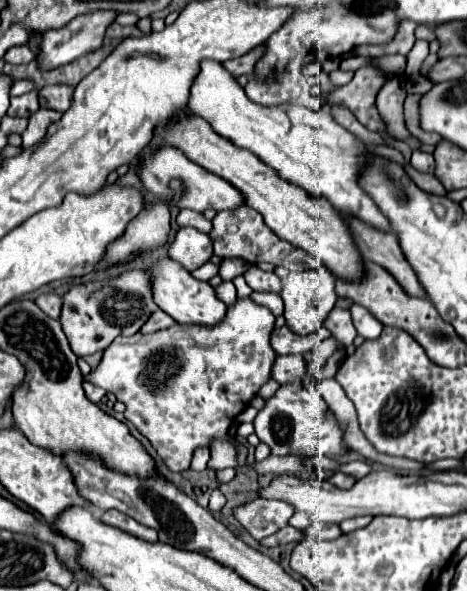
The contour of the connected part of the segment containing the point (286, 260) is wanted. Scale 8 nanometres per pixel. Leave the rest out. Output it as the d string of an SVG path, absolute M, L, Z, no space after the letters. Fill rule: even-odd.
M238 206L238 210L222 210L216 214L216 218L212 220L214 228L208 234L214 242L214 254L220 258L242 258L250 264L258 264L258 262L270 262L274 266L284 266L290 272L294 270L316 270L322 266L322 262L318 258L314 258L310 252L292 246L286 240L280 240L262 220L262 216L252 210L250 206ZM234 224L236 232L234 234L226 234L226 228Z

